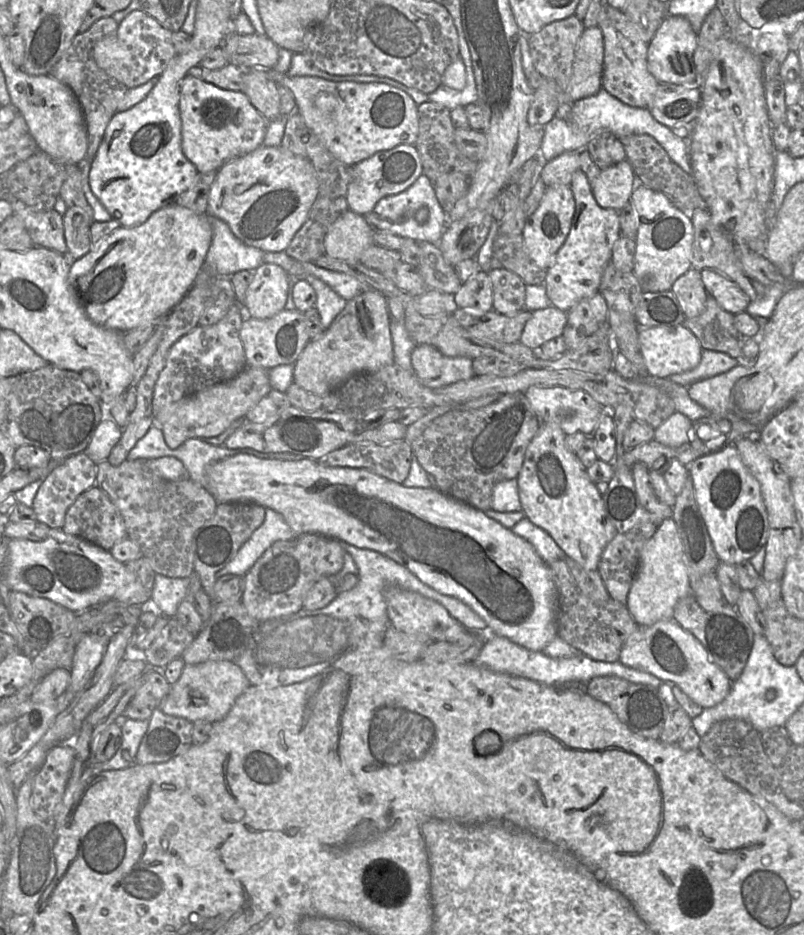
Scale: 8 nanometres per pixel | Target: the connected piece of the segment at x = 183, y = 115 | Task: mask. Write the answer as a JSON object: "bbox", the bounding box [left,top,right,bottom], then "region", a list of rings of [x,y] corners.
{"bbox":[179,75,268,173],"region":[[[187,75],[179,85],[182,150],[199,173],[215,172],[228,162],[263,145],[268,121],[251,104],[245,93],[227,91]]]}

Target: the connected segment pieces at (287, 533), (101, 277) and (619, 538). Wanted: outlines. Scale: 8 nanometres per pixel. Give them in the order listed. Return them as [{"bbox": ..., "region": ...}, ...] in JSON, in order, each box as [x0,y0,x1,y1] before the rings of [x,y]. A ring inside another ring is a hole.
[{"bbox":[218,508,295,576],"region":[[[266,508],[263,523],[243,544],[236,556],[218,572],[218,576],[244,576],[272,544],[294,538],[295,534],[283,516],[275,510]]]},{"bbox":[69,203,211,332],"region":[[[169,203],[142,224],[115,229],[92,244],[87,254],[73,259],[69,284],[92,322],[130,332],[165,316],[184,297],[202,270],[211,241],[207,214]]]},{"bbox":[597,522,658,604],"region":[[[649,522],[629,532],[617,533],[606,545],[597,570],[611,599],[626,604],[641,550],[655,534],[658,525]]]}]

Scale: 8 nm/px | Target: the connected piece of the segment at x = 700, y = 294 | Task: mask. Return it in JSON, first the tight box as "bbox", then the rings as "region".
{"bbox":[670,268,708,319],"region":[[[691,268],[673,283],[670,289],[687,319],[700,315],[705,308],[708,293],[701,278],[701,270]]]}

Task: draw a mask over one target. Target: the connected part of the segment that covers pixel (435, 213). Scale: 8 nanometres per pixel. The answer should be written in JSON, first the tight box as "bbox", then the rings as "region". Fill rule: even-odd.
{"bbox":[362,175,447,244],"region":[[[424,175],[417,178],[406,190],[380,199],[372,211],[362,216],[374,230],[384,230],[402,238],[412,239],[417,243],[425,241],[438,244],[447,226],[447,212],[439,204],[431,181]],[[421,208],[428,209],[428,218],[425,223],[419,223],[416,218]]]}

